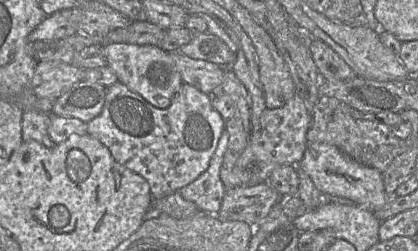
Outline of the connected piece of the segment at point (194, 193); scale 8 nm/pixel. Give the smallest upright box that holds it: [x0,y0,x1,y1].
[178,129,229,215]

